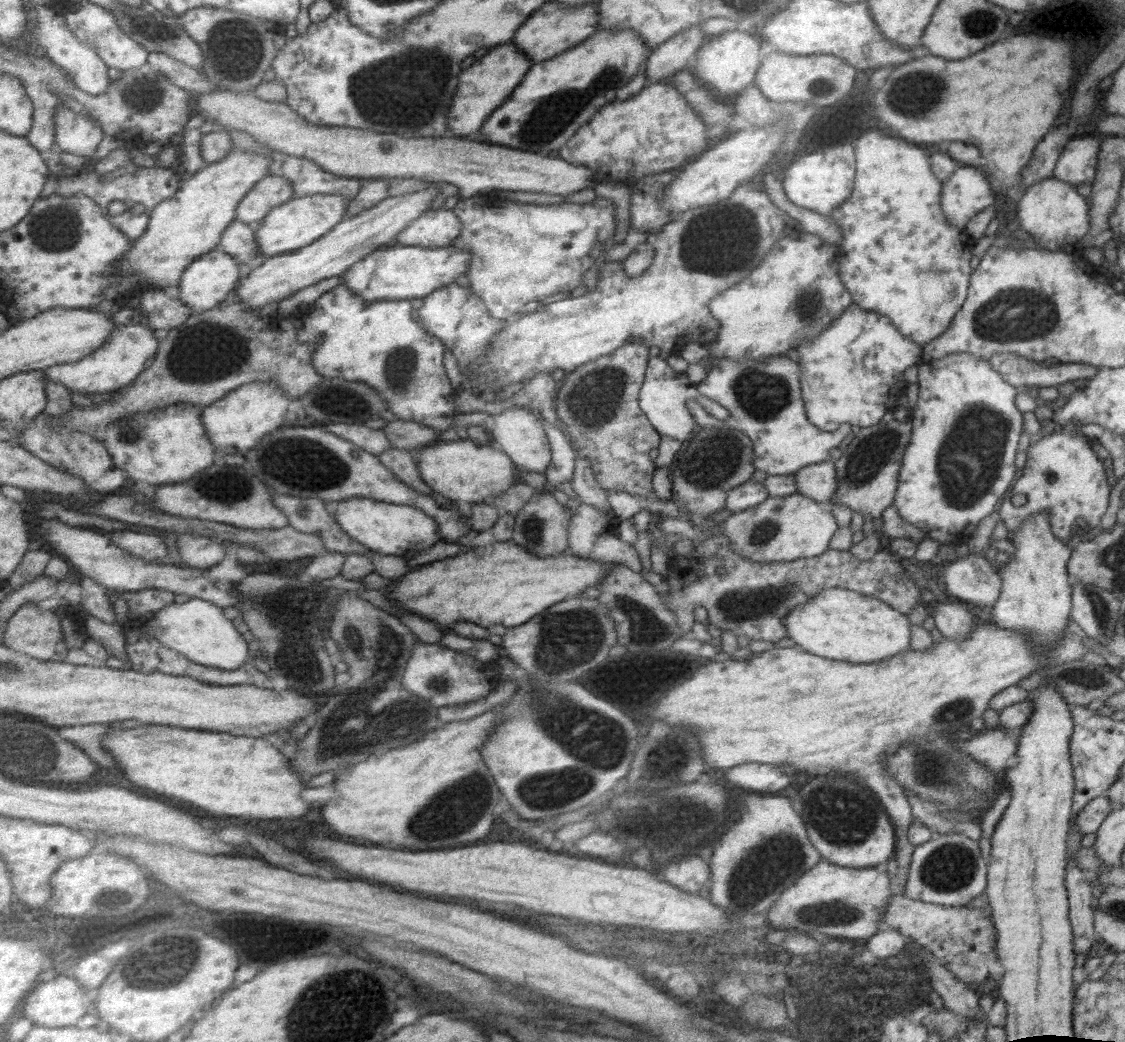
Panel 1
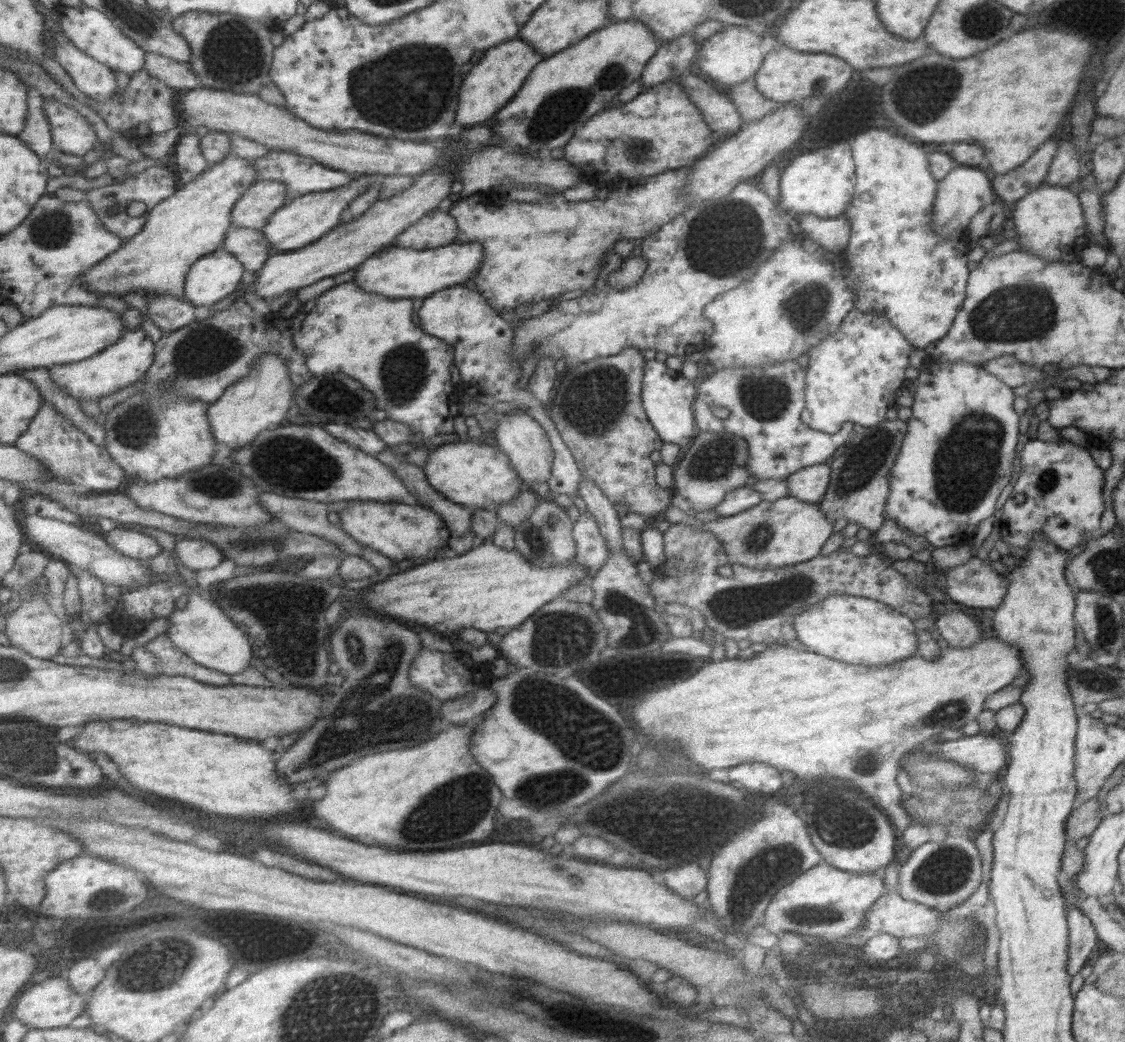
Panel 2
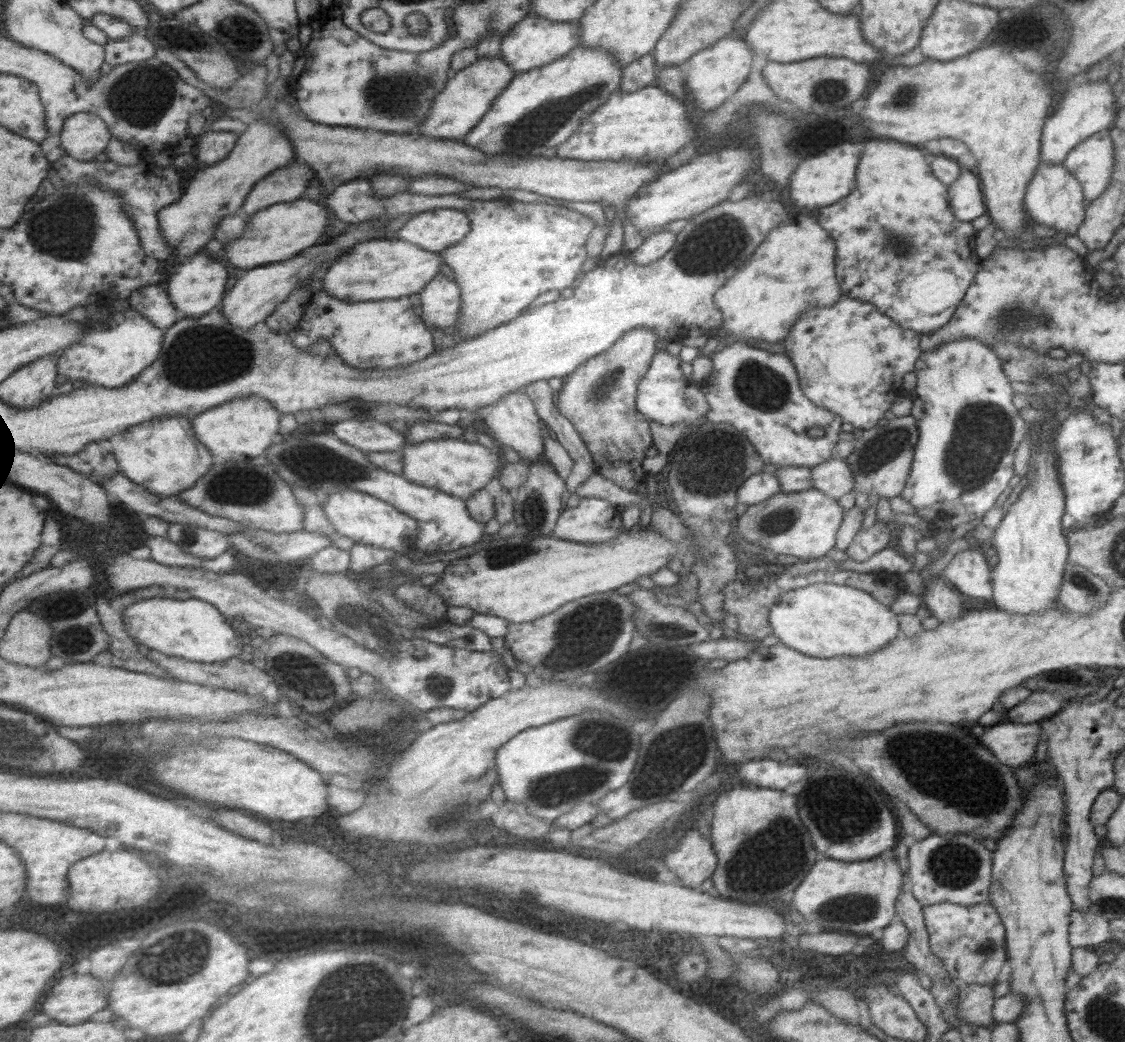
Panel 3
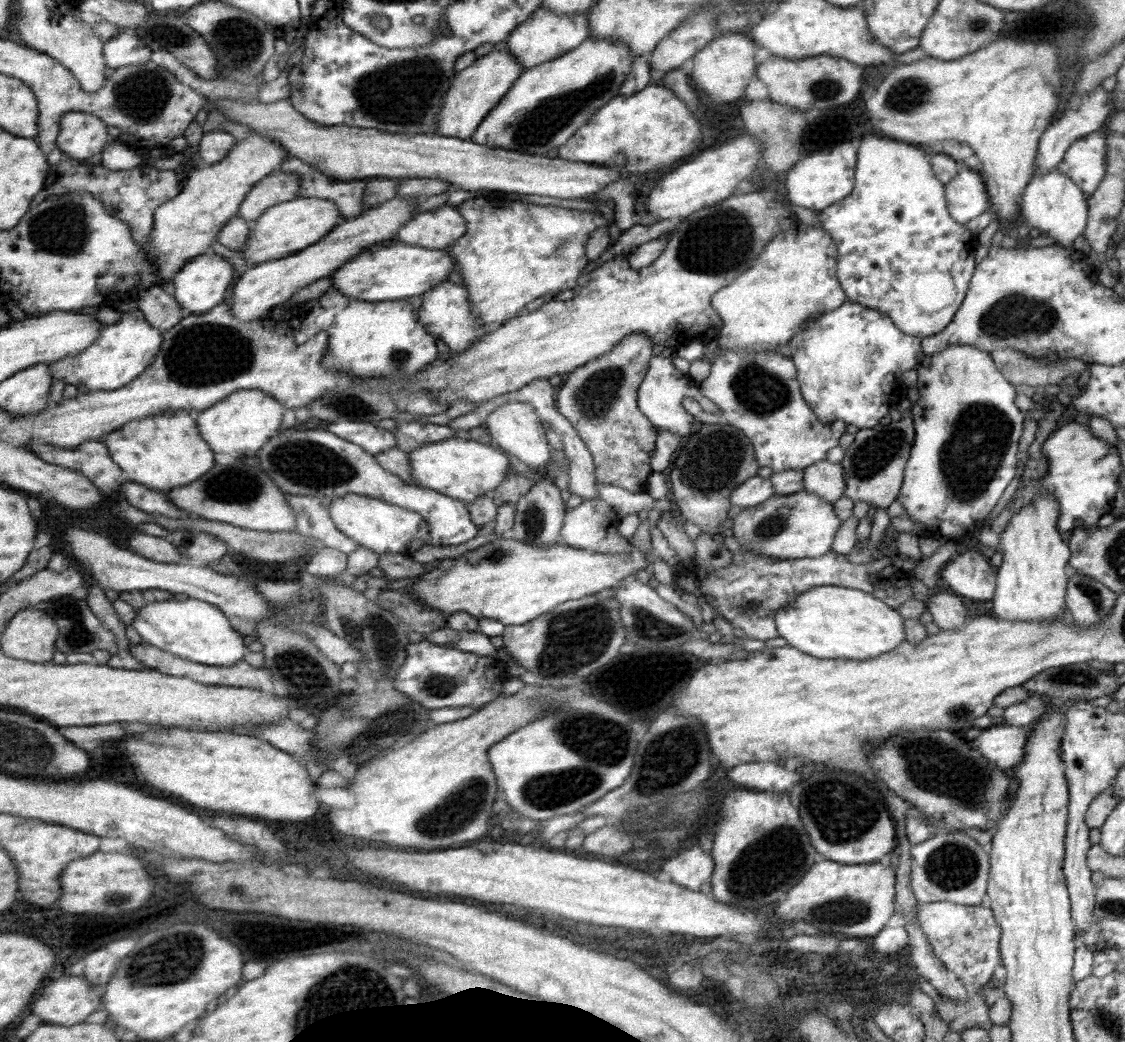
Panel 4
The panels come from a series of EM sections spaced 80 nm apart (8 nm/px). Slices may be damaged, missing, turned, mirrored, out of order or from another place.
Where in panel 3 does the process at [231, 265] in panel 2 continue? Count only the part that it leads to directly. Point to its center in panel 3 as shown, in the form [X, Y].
[198, 286]

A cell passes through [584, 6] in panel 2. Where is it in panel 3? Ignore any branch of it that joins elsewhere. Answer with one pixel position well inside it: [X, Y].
[536, 42]

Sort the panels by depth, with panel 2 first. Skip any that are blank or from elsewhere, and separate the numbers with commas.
2, 1, 4, 3

